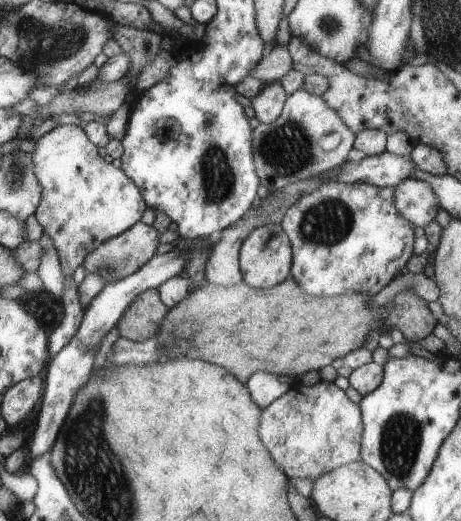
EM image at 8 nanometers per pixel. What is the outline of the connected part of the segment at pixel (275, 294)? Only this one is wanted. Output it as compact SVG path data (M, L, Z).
M293 276L267 289L248 286L244 280L232 287L204 283L169 309L156 340L162 346L168 340L188 340L194 346L192 358L224 366L245 383L257 372L296 378L308 371L320 371L336 358L362 347L372 330L382 333L397 328L408 343L421 342L438 323L427 301L412 289L400 292L387 303L390 312L386 318L382 318L384 307L372 308L368 304L372 297L340 294L318 300L318 296L308 296Z

